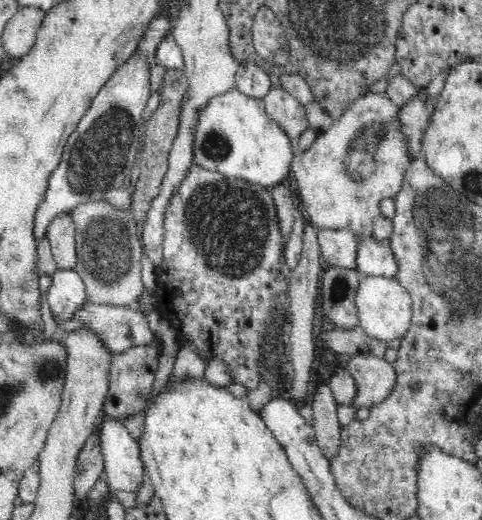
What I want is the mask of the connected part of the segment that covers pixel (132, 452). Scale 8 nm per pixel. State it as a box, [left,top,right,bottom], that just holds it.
[94,413,143,493]

